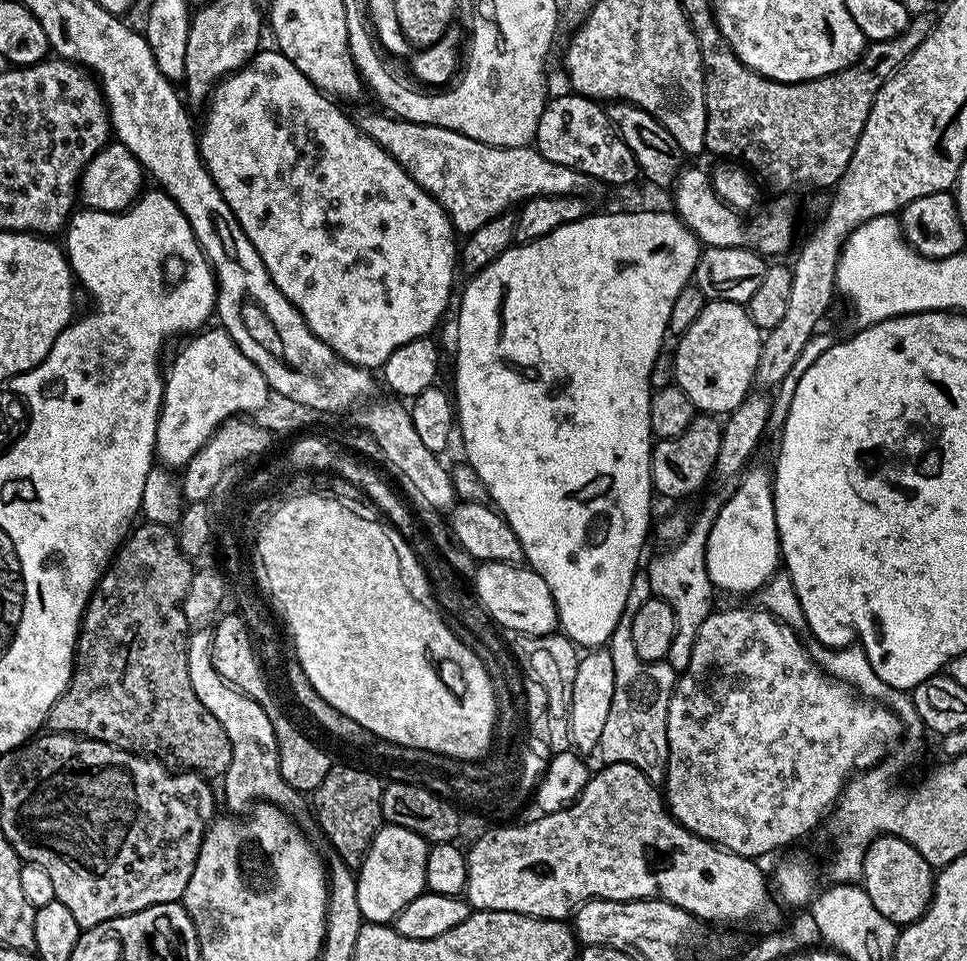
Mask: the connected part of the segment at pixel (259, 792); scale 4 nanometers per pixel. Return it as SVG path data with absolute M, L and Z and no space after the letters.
M193 631L188 638L188 669L190 670L190 686L194 686L194 694L198 694L198 702L222 722L222 730L230 738L232 757L230 766L225 770L224 796L233 813L240 814L251 809L257 802L279 804L285 810L293 810L302 800L301 793L296 792L282 778L282 770L278 762L278 742L274 734L274 726L258 706L244 692L233 688L227 680L223 680L214 670L212 662L212 638L207 631Z

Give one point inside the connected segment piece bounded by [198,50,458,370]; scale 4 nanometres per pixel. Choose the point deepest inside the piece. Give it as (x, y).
(368, 258)

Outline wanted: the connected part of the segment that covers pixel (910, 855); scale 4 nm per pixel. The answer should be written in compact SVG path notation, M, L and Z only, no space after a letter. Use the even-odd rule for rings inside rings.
M877 836L870 842L862 862L862 887L870 896L874 908L897 926L912 924L928 908L932 901L934 869L931 864L906 842L897 836Z

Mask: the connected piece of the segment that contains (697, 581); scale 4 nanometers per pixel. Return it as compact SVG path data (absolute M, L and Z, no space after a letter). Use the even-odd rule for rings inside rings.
M723 477L720 484L714 494L705 498L698 514L693 515L687 531L680 540L669 547L672 549L658 555L646 566L653 597L667 602L674 610L675 636L671 640L666 661L677 674L684 672L689 665L698 628L714 608L712 604L714 587L706 564L707 540L721 508L737 491L740 481L735 477Z

